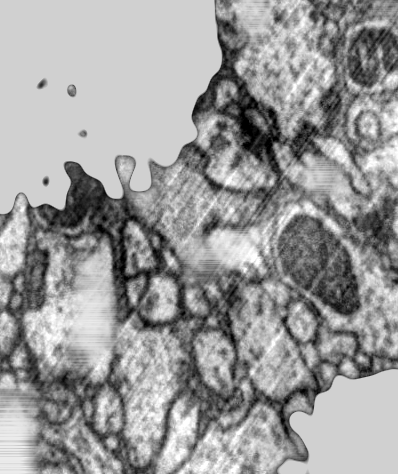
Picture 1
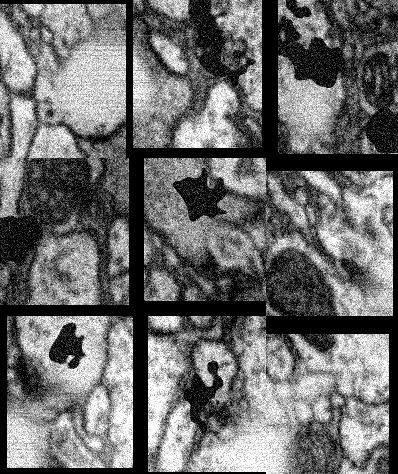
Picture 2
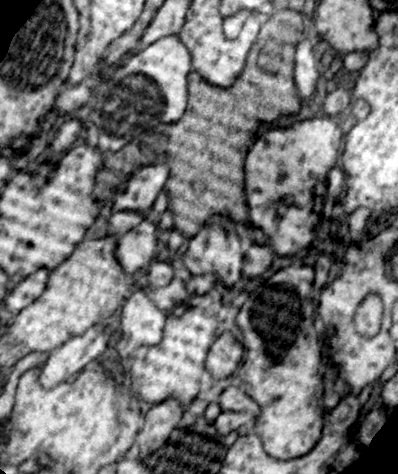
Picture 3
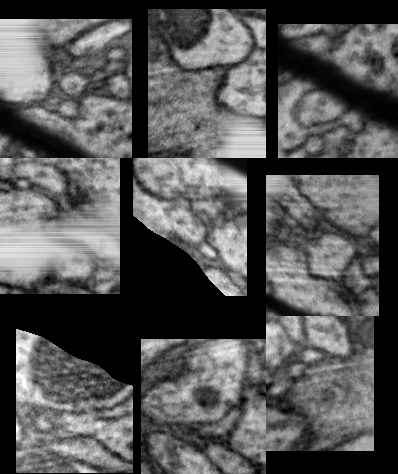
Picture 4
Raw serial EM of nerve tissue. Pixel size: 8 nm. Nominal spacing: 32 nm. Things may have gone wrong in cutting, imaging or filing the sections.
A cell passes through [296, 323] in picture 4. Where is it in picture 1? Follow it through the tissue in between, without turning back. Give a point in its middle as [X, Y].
[135, 287]

